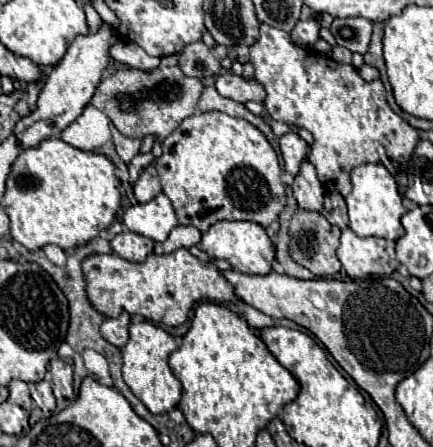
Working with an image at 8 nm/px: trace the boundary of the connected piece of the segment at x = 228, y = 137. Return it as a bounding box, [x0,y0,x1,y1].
[155,112,285,232]

